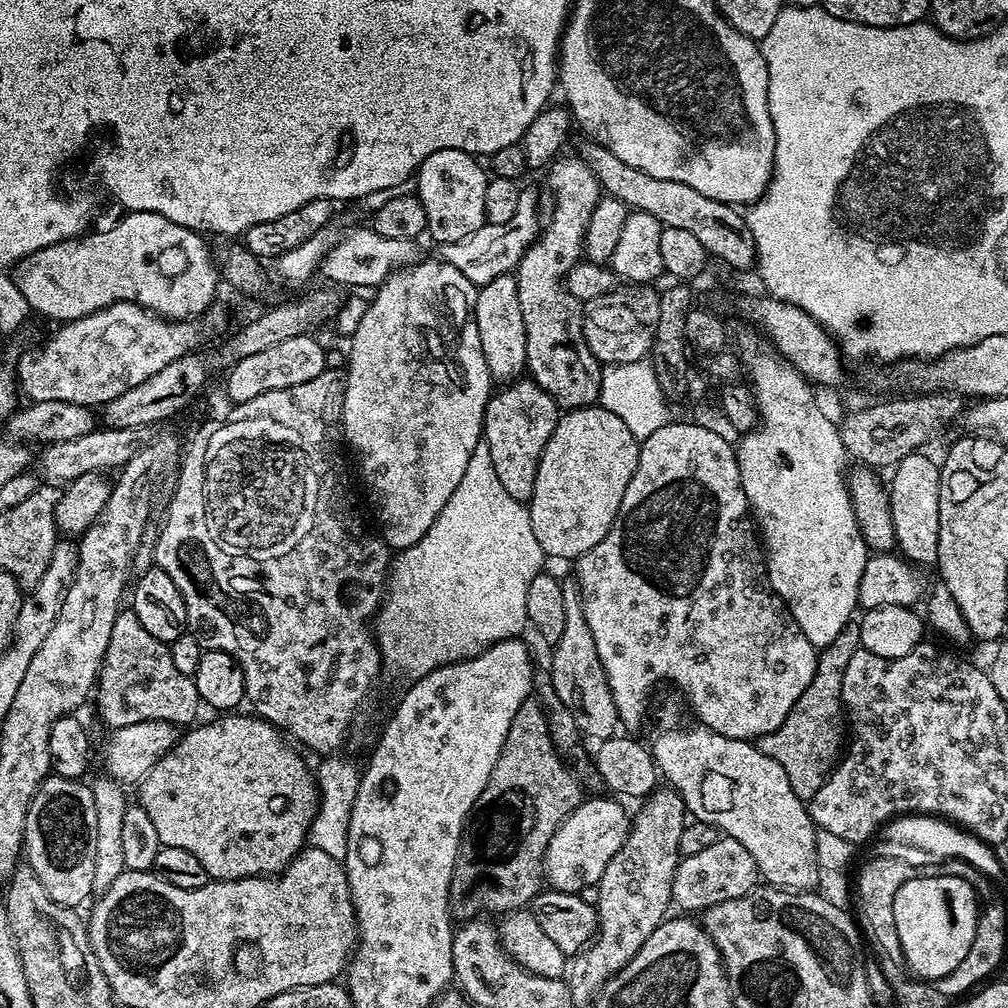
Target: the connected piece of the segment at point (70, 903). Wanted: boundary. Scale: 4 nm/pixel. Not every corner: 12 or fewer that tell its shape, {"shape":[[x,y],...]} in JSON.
{"shape":[[52,774],[26,814],[26,863],[67,908],[93,895],[87,783]]}

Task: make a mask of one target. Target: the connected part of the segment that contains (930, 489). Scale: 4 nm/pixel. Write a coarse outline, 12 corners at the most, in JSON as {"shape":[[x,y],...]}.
{"shape":[[919,451],[896,464],[888,501],[897,549],[938,554],[940,467]]}

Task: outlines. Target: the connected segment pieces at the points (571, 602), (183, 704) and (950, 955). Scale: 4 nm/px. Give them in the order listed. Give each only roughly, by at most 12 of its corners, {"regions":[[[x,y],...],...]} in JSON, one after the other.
{"regions":[[[575,579],[551,649],[552,685],[576,731],[608,740],[620,715]],[[121,610],[94,692],[112,730],[188,726],[195,679]],[[962,877],[898,886],[894,926],[921,981],[966,958],[982,915]]]}

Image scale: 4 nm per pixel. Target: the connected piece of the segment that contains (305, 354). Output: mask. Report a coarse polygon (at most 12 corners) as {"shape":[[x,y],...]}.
{"shape":[[309,334],[229,367],[226,391],[247,406],[318,378],[325,345]]}

